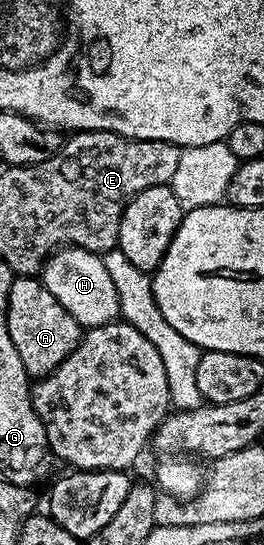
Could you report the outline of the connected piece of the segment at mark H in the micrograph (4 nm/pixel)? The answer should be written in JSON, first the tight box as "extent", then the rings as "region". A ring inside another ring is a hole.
{"extent":[40,247,119,329],"region":[[[65,247],[54,253],[46,261],[40,279],[48,294],[76,318],[83,329],[103,328],[105,324],[119,319],[119,304],[112,277],[108,274],[103,257],[97,252],[86,252],[83,248]]]}

